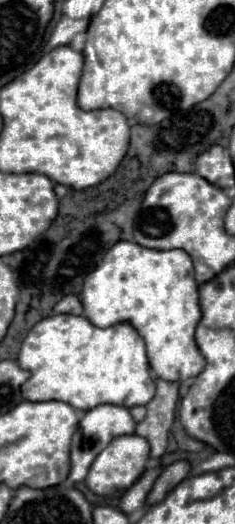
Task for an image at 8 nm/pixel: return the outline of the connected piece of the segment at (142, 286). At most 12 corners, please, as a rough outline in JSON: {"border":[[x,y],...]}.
{"border":[[117,242],[85,278],[83,316],[129,322],[149,366],[205,368],[191,258]]}

